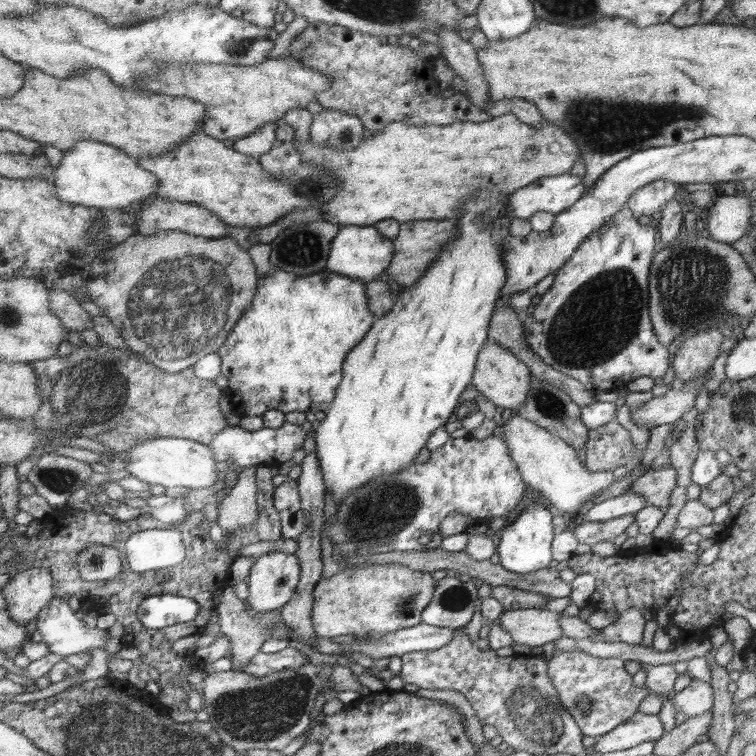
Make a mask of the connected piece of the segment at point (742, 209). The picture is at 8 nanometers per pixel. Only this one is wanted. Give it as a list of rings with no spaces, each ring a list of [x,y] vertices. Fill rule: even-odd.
[[[718,192],[708,206],[705,235],[724,244],[741,241],[750,229],[752,220],[751,200],[747,194],[725,196]]]

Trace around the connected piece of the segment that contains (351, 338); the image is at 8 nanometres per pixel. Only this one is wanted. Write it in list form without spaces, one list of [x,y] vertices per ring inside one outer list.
[[[272,266],[270,273],[260,278],[259,289],[258,293],[255,294],[254,302],[251,303],[251,306],[247,307],[247,310],[244,310],[244,315],[236,321],[236,326],[232,328],[230,336],[226,337],[224,344],[217,350],[221,358],[221,374],[225,376],[229,382],[226,390],[229,395],[232,412],[243,417],[244,415],[262,416],[268,410],[272,409],[280,410],[280,412],[283,413],[294,411],[305,413],[315,413],[320,410],[327,411],[331,408],[337,386],[342,380],[342,365],[344,364],[346,355],[368,335],[372,325],[375,324],[376,318],[377,315],[375,312],[372,312],[368,306],[366,286],[361,280],[326,270],[301,277],[300,275]]]

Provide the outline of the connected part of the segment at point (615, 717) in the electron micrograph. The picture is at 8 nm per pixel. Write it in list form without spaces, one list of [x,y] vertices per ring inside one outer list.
[[[556,651],[547,662],[560,702],[582,728],[583,735],[604,737],[639,713],[641,703],[652,694],[644,685],[634,686],[633,676],[626,672],[624,659],[601,658],[584,651]]]

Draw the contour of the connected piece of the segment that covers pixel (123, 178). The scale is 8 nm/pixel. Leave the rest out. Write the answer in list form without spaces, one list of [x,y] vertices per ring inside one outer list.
[[[82,141],[64,151],[62,160],[53,168],[53,186],[63,202],[100,209],[102,212],[122,210],[156,197],[159,178],[140,166],[138,159],[119,147],[96,141]]]

